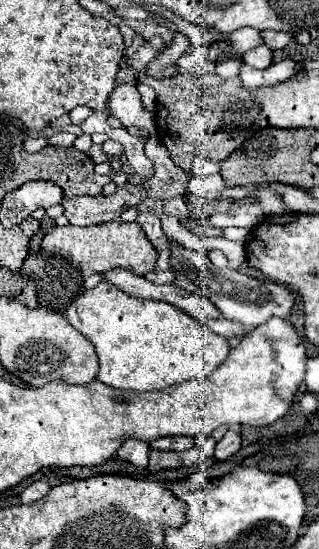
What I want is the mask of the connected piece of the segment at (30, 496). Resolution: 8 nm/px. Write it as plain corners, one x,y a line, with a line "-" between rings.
33,482
31,486
27,486
21,494
21,502
23,504
33,504
33,502
39,502
47,496
47,492
51,490
51,486
47,482

